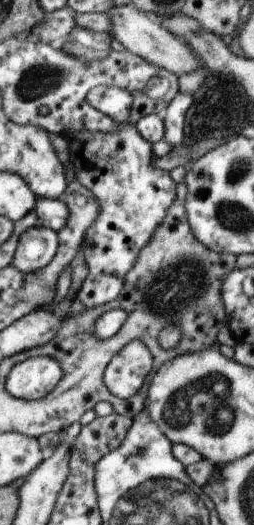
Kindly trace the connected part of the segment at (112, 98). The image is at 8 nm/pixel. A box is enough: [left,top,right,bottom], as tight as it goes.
[62,86,175,316]

